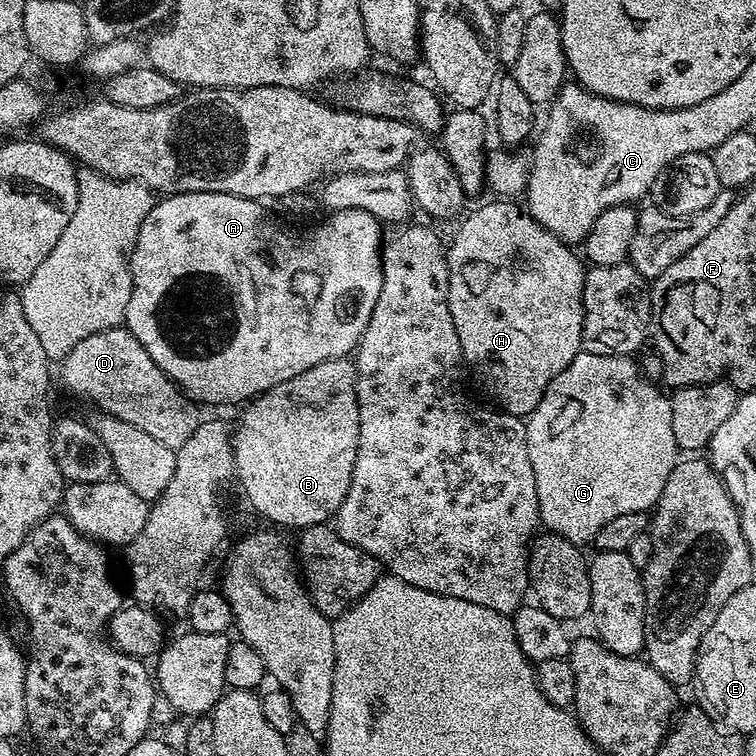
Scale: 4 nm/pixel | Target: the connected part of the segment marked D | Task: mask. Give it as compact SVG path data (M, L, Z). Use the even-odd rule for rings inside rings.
M127 327L102 330L98 334L90 334L90 338L82 338L82 342L78 342L78 346L68 352L61 368L64 369L60 376L70 391L100 404L101 413L122 418L122 422L130 422L130 426L146 430L150 438L158 438L158 442L171 448L176 448L179 441L194 434L202 419L202 413L199 412L201 409L177 388L176 383L158 366L158 362L154 362L154 358L146 354L146 346L142 346L142 342L138 342L138 338L134 338L134 334Z

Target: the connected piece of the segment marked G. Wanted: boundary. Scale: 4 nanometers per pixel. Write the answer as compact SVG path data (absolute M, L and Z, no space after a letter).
M583 350L546 386L546 394L526 420L526 442L538 486L540 524L556 536L591 545L598 530L618 514L655 509L678 463L672 401L640 373L632 356L603 356Z

